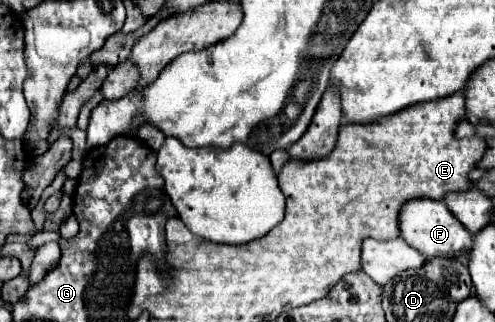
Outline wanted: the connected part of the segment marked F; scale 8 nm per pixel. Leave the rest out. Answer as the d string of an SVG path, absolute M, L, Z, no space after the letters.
M410 199L402 205L398 213L398 229L400 237L414 247L416 251L430 257L456 257L462 253L468 253L472 249L472 233L458 223L458 219L448 211L444 201L432 201L432 199Z

